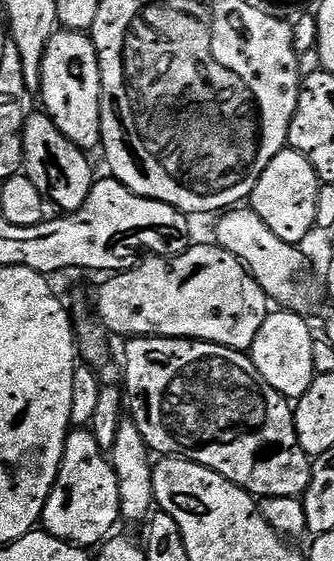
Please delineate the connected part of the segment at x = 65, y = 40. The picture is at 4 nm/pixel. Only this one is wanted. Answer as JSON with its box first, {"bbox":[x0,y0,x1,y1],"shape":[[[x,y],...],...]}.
{"bbox":[39,31,101,150],"shape":[[[68,31],[54,32],[53,37],[47,43],[47,51],[43,55],[41,64],[41,87],[39,96],[43,104],[44,112],[52,117],[55,127],[71,139],[81,149],[95,150],[101,143],[101,72],[99,71],[99,59],[93,46],[92,36],[85,33],[70,33]]]}

